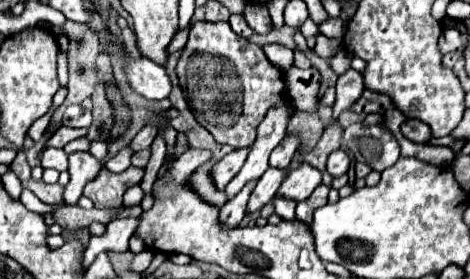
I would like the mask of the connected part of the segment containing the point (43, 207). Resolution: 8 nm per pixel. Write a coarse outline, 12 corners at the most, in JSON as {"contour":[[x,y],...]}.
{"contour":[[23,189],[20,201],[35,213],[46,214],[65,205],[41,202],[28,189]]}

